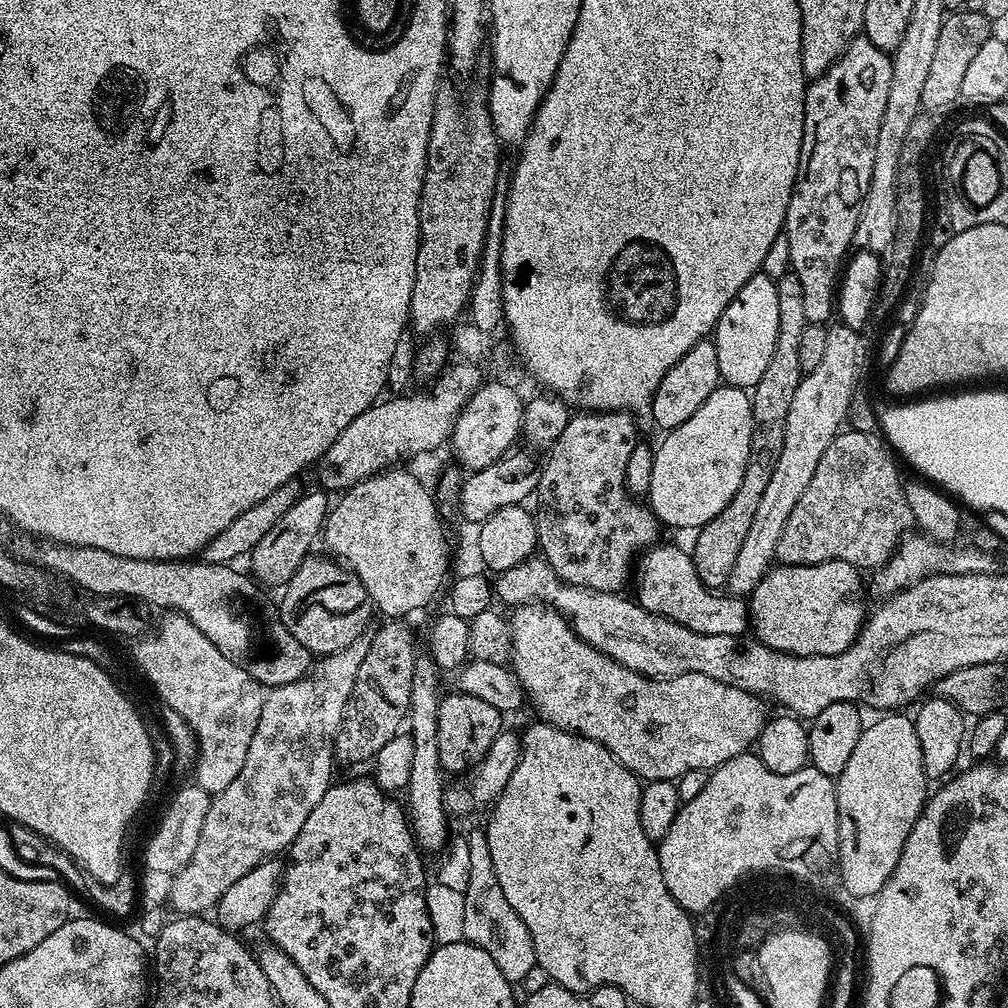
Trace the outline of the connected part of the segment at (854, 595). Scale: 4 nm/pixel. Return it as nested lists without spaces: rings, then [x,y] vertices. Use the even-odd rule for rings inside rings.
[[[841,560],[770,567],[755,581],[756,589],[747,597],[748,618],[755,639],[775,652],[791,652],[793,656],[842,654],[866,623],[866,580],[860,576],[863,576],[861,569]]]

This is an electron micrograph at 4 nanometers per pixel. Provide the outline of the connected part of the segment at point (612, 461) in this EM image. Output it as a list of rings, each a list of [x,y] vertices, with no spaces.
[[[581,411],[569,419],[566,430],[562,430],[552,447],[547,449],[548,461],[543,461],[534,493],[536,542],[554,574],[568,584],[619,593],[623,589],[620,587],[627,580],[629,583],[633,575],[638,554],[653,547],[658,540],[656,535],[662,531],[651,507],[633,499],[626,486],[626,462],[630,462],[630,450],[638,440],[636,424],[632,420],[635,419],[627,412]]]

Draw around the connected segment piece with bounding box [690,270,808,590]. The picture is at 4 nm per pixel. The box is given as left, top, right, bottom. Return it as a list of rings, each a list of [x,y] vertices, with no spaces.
[[[788,271],[776,281],[778,290],[778,342],[774,342],[774,355],[770,358],[770,366],[766,366],[766,374],[751,389],[752,398],[752,441],[750,442],[750,458],[746,462],[746,474],[742,474],[742,483],[734,490],[734,498],[722,506],[722,510],[713,520],[706,522],[695,533],[696,545],[690,548],[694,566],[698,570],[698,578],[709,590],[720,590],[732,576],[732,571],[739,565],[738,552],[746,534],[750,533],[762,494],[770,483],[770,476],[782,454],[785,437],[786,416],[789,413],[791,399],[798,389],[802,377],[798,362],[798,349],[802,339],[802,330],[806,330],[808,319],[802,303],[802,282],[798,282],[798,274]]]

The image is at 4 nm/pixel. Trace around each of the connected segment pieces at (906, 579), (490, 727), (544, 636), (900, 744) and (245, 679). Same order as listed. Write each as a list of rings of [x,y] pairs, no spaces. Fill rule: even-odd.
[[[909,534],[896,546],[895,552],[882,567],[875,569],[873,580],[870,584],[881,592],[881,597],[887,598],[903,588],[917,584],[922,578],[941,572],[942,574],[978,574],[979,572],[993,571],[992,556],[975,548],[972,544],[949,542],[940,544],[923,534]]]
[[[452,690],[449,696],[447,693],[438,706],[438,754],[445,773],[464,774],[475,766],[502,731],[500,720],[502,713],[490,706],[490,702],[482,702],[482,698],[474,698],[459,690]]]
[[[522,604],[511,609],[511,655],[510,671],[516,676],[518,682],[524,688],[524,695],[529,705],[536,707],[536,712],[545,724],[553,724],[555,728],[562,728],[565,732],[575,732],[577,736],[584,736],[587,740],[598,742],[618,762],[622,762],[641,781],[670,780],[677,781],[686,770],[698,770],[703,768],[711,770],[717,768],[722,762],[734,758],[738,754],[749,751],[759,741],[760,731],[766,723],[764,716],[765,701],[755,696],[753,692],[742,690],[738,686],[726,686],[726,682],[717,682],[715,678],[706,678],[706,674],[682,674],[672,680],[653,680],[646,676],[639,676],[634,670],[622,666],[614,658],[607,656],[605,652],[599,652],[594,646],[590,646],[568,624],[568,620],[558,610],[554,610],[549,604]]]
[[[884,714],[881,720],[869,723],[860,733],[846,770],[834,780],[840,843],[838,879],[848,885],[852,898],[879,896],[894,874],[902,846],[930,795],[916,726],[911,715],[904,715],[908,714]]]
[[[171,610],[161,616],[164,617],[157,622],[156,632],[149,631],[137,639],[141,640],[136,644],[136,664],[160,695],[160,704],[182,714],[192,727],[198,746],[194,783],[215,794],[238,778],[262,714],[266,692],[243,664],[226,658],[190,618]]]

